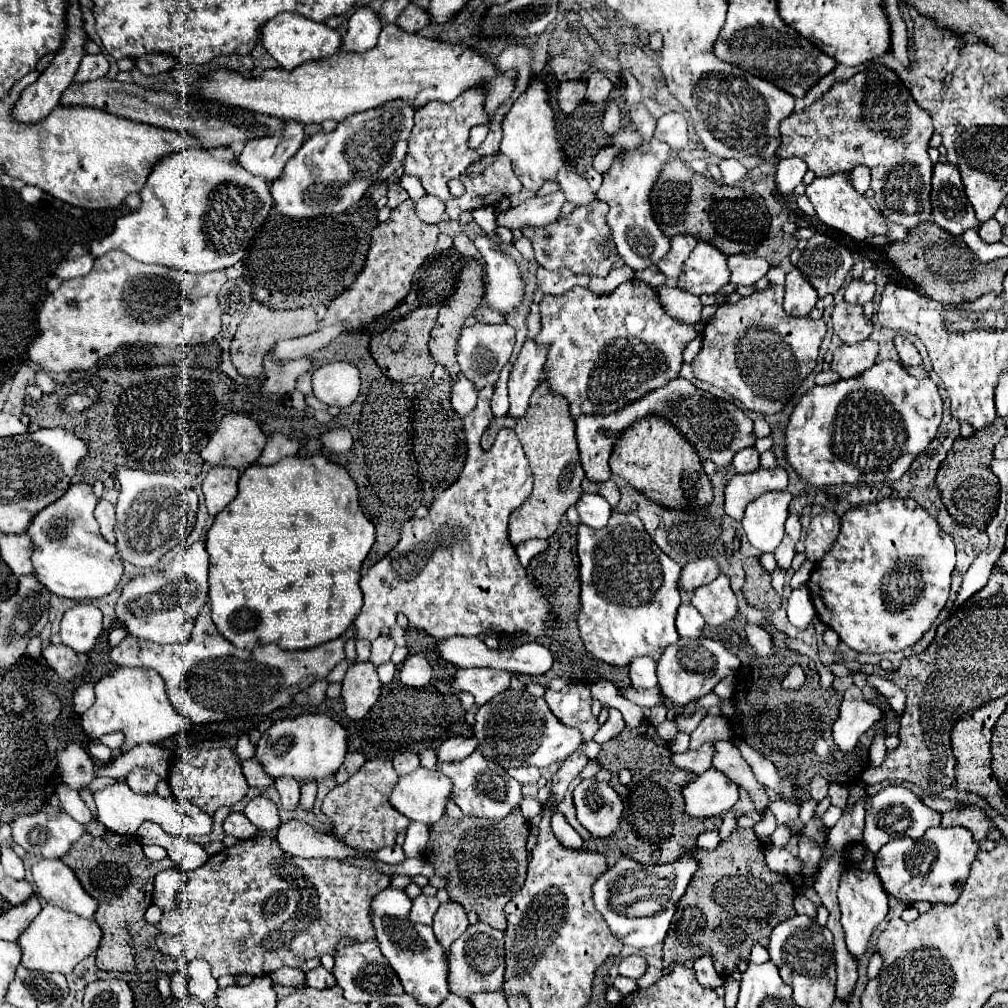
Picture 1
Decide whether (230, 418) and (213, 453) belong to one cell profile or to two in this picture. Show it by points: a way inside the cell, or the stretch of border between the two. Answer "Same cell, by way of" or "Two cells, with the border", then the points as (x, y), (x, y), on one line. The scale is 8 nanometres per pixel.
Same cell, by way of (228, 437)

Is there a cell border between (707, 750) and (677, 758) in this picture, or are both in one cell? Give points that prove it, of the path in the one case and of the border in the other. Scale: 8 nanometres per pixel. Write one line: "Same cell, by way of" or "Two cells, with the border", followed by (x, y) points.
Same cell, by way of (694, 765)

